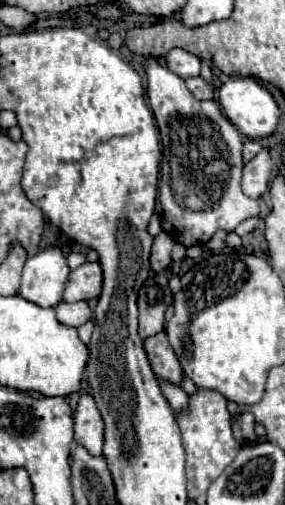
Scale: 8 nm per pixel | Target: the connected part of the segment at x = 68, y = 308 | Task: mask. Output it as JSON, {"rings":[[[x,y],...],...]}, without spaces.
{"rings":[[[59,302],[55,306],[55,314],[59,318],[59,322],[63,322],[65,326],[81,326],[91,318],[91,310],[87,306],[87,302]]]}

